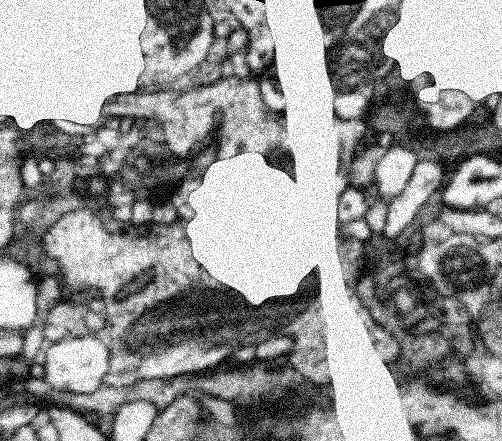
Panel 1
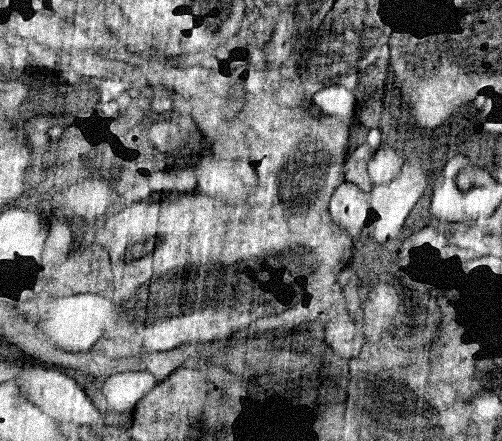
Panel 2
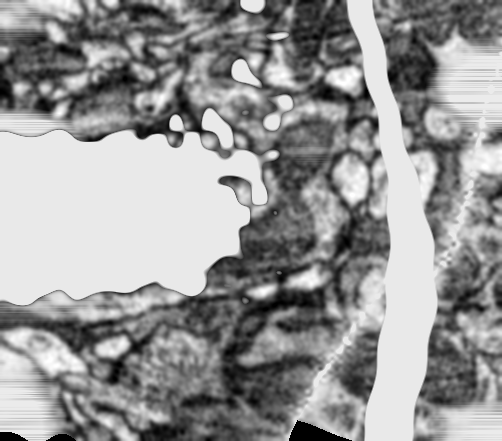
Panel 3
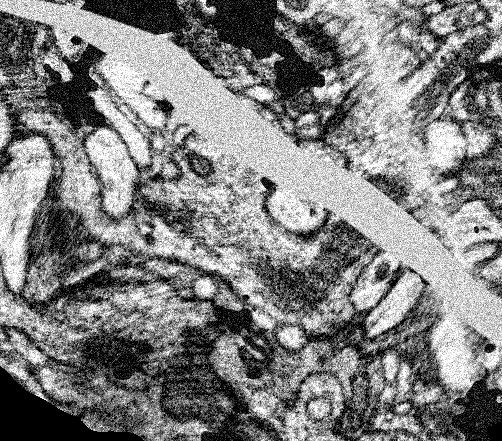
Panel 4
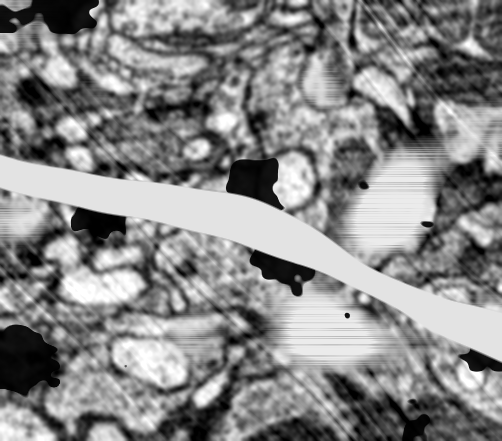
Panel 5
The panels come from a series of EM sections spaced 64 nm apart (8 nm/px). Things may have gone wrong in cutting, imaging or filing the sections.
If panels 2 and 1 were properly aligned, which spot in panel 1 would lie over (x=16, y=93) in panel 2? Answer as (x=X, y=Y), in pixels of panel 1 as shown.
(x=3, y=134)

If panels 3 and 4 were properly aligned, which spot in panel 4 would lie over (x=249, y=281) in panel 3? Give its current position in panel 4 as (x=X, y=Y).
(x=256, y=303)

